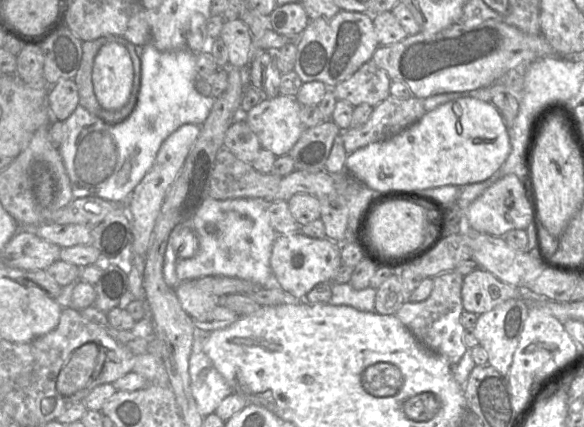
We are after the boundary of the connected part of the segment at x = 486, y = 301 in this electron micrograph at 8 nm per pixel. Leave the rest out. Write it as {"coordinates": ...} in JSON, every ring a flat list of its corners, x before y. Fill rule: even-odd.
{"coordinates":[[478,268,464,277,461,297,465,311,481,315,509,299,520,298,520,289]]}

